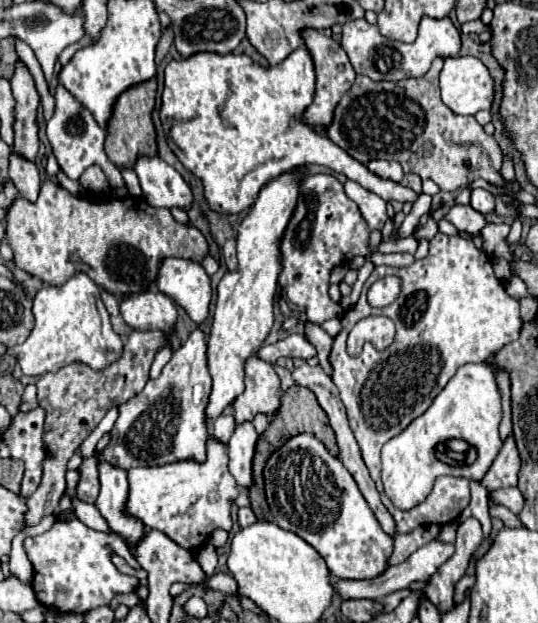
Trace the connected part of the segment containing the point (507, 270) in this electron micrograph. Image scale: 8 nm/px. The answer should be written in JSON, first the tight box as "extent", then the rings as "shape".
{"extent":[493,258,513,282],"shape":[[[495,258],[493,264],[495,264],[495,276],[497,276],[501,282],[507,282],[507,280],[513,276],[513,274],[511,274],[511,264],[509,264],[507,260]]]}

